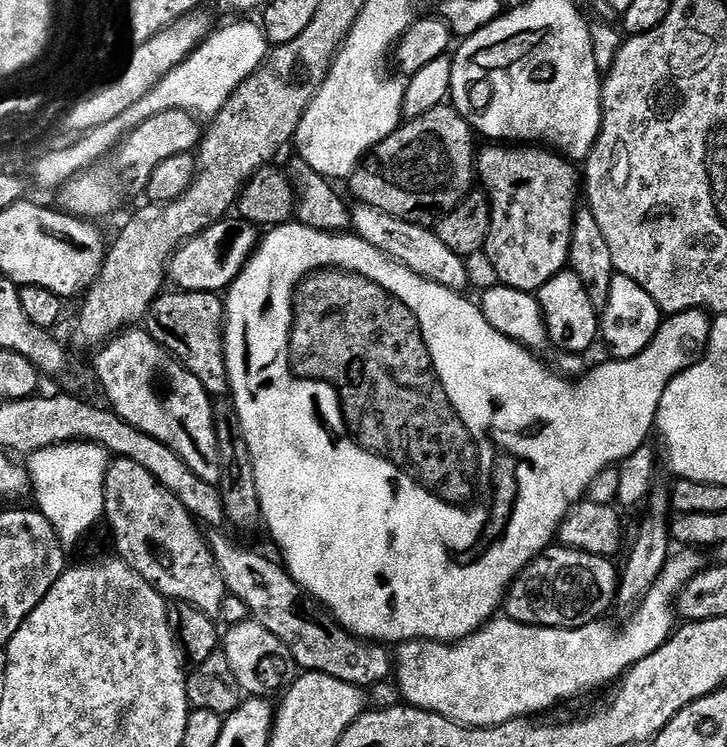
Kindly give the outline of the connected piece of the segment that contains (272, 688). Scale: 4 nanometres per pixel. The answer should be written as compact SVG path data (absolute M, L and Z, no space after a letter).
M249 618L241 624L231 625L227 631L228 633L222 636L222 655L226 658L226 662L230 662L230 670L234 670L234 678L238 682L241 693L252 698L272 698L275 697L275 692L277 694L283 693L295 682L298 675L298 665L292 652L271 630L262 626L259 620Z

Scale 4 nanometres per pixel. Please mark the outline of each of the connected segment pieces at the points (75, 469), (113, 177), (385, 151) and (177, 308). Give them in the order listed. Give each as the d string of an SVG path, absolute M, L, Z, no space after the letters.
M73 442L55 444L31 453L26 471L31 487L36 492L35 507L53 524L65 549L72 550L88 536L96 523L105 519L104 483L110 463L110 454L101 444Z
M166 110L146 118L142 126L138 126L133 132L129 132L103 160L85 169L74 178L70 178L55 193L55 207L61 212L68 213L69 216L79 216L80 219L89 222L100 222L103 216L108 216L111 212L116 212L127 200L132 200L135 196L143 197L150 182L151 175L154 174L160 163L174 155L186 155L193 150L199 149L202 139L202 124L197 117L182 110Z
M451 106L401 123L352 172L350 185L355 199L411 224L435 226L473 191L478 155L475 139L472 125Z
M165 291L150 306L146 331L197 376L209 396L217 398L229 395L224 357L224 300L217 293Z

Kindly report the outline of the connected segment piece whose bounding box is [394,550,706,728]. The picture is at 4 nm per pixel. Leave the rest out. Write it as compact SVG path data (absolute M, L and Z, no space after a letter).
M680 550L677 556L669 555L664 569L652 581L640 607L630 616L625 628L615 628L605 622L581 628L542 628L538 624L519 624L507 618L493 618L473 636L450 644L437 640L405 640L394 652L395 683L400 683L400 692L411 707L433 712L467 728L493 728L511 720L535 717L535 712L544 712L579 692L619 681L632 665L661 648L674 631L672 616L676 597L705 567L706 561L700 556L703 555L696 550Z

